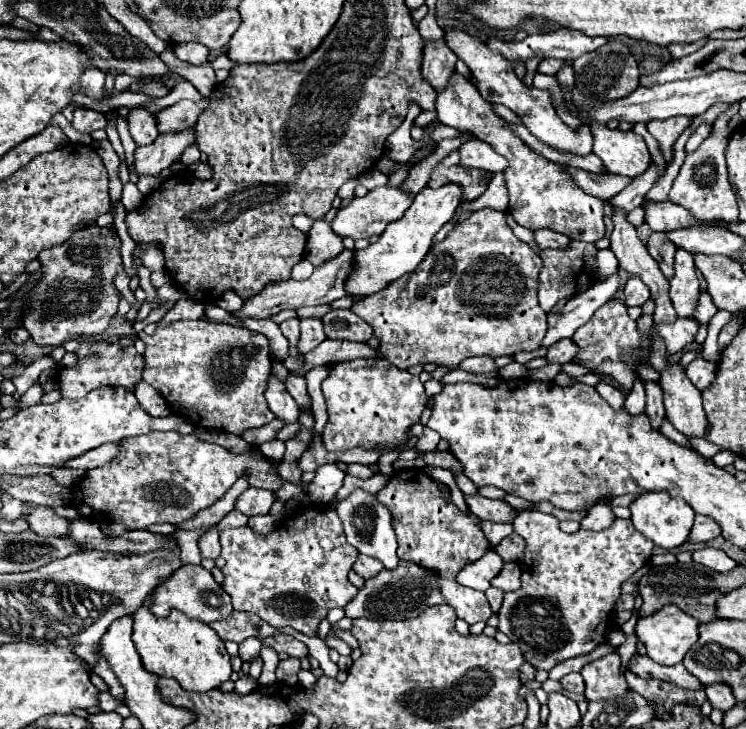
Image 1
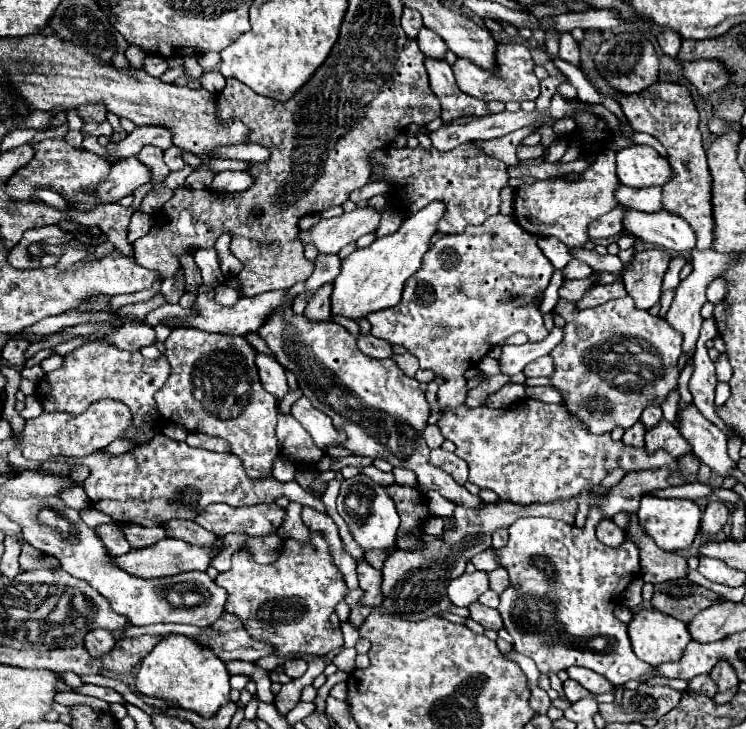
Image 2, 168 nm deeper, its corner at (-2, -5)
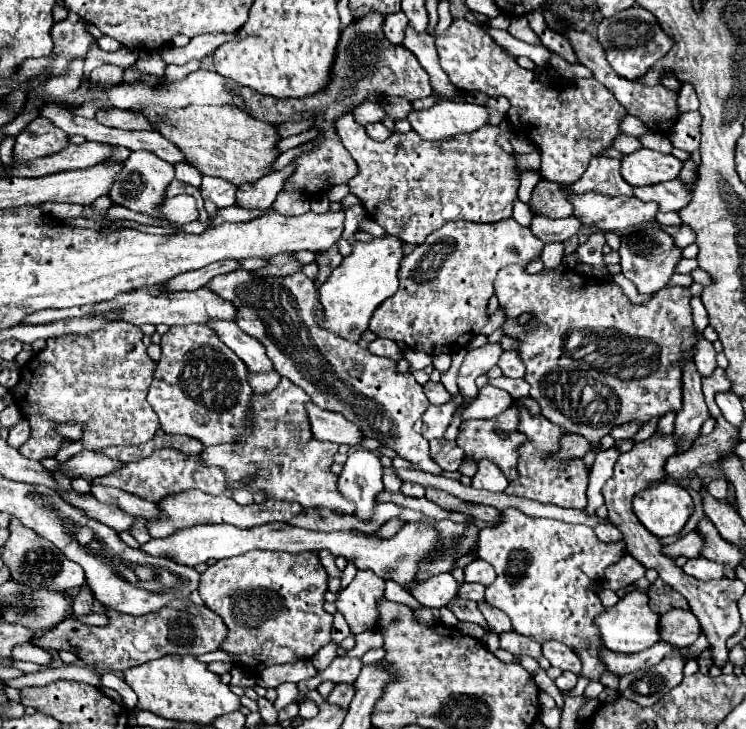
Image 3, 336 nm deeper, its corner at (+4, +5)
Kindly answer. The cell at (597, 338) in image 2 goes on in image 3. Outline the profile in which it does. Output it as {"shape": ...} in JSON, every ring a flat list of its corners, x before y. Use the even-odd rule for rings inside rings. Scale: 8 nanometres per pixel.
{"shape":[[563,264,537,274,527,274,523,266,505,266,495,280,495,296,505,312,503,332,519,342,517,354,525,364,525,380,531,384,529,396,537,400,541,414,565,432,591,440,591,426,613,428,635,420,647,424,667,412,681,410,681,362,693,360,697,346,689,288,665,286,649,302,633,304,615,282,581,276],[521,314,531,314,537,324,531,328,517,324]]}

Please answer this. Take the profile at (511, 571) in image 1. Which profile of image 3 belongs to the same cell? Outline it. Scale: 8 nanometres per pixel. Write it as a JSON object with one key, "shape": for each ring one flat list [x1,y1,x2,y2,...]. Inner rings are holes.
{"shape":[[479,558,473,560,469,566,465,566,463,574,465,574,465,582,475,582,475,584,483,584,483,586,489,586,495,582,493,566]]}

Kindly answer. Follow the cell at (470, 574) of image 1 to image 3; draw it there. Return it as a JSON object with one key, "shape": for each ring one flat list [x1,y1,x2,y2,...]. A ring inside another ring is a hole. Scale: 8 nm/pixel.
{"shape":[[445,572,417,582,409,592,425,608,443,608,451,598,457,596,457,582,449,572]]}

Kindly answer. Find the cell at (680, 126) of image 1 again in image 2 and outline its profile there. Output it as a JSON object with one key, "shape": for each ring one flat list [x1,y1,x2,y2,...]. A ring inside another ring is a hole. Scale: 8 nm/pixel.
{"shape":[[655,82,651,88,635,96,619,96,631,128,635,132,647,132,655,136,667,150,667,162,671,166,671,180,663,186,663,210,683,218,699,236,697,250,709,250,713,244,713,204,711,204,711,174,707,168,707,154,701,144,699,112,691,100,691,94,681,84]]}

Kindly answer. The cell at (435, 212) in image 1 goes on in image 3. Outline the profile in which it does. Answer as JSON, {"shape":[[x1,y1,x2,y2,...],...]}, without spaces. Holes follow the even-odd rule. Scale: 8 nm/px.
{"shape":[[393,236,375,238,373,242,357,242,353,254,343,258,341,266,331,272,331,276,319,288,319,302,323,308,323,318,317,324,349,342,359,342,361,334,369,328,369,318,373,310,393,296,399,288,397,270,403,258,403,242]]}

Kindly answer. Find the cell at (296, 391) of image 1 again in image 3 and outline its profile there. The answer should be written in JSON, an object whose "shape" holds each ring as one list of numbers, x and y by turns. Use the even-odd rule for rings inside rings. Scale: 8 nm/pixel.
{"shape":[[309,404,309,420,311,420,311,430,317,440,327,440,335,444,347,444,347,446,357,446,363,440,361,428,347,420,339,412,329,412,321,410,315,404]]}

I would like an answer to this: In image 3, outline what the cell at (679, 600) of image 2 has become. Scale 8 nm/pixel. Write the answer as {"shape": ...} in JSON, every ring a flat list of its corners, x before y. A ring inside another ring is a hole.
{"shape":[[657,578,649,586,647,594,649,594,649,606,657,614,665,614,673,608,689,608,685,598,681,594,677,594,677,590,673,590,669,584,665,584,661,578]]}

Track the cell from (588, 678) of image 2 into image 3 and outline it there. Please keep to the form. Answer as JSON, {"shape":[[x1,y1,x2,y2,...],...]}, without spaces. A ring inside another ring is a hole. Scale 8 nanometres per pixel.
{"shape":[[549,640,549,642,541,644,541,650,543,650,543,656,551,662,551,666,557,666,561,670,571,670,573,674,581,672,579,656,571,648,567,648,565,644]]}

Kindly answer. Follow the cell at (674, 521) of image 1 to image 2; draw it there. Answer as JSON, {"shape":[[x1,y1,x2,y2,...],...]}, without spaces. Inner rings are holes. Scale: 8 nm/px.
{"shape":[[643,496,641,506,637,510,637,518,643,532,647,532,647,536,651,536,659,548,673,552,673,550,683,550,691,546,691,542,699,532,701,510,693,500,675,500,675,498,663,500,655,496]]}

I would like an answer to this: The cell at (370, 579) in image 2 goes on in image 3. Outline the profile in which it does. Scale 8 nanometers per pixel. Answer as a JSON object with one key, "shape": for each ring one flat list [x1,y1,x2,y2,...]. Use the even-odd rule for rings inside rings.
{"shape":[[359,570,353,582,337,596,337,610,345,616,353,634,367,632,377,626,379,608,377,602,383,598,385,582,369,570]]}

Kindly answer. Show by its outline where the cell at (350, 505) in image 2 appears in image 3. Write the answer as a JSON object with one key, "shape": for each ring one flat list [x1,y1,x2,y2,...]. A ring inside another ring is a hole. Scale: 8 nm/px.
{"shape":[[353,450,345,462,339,488,345,498,355,502,357,516,361,518,369,518,377,506,377,494,383,490,381,472,383,466,379,458,369,450]]}

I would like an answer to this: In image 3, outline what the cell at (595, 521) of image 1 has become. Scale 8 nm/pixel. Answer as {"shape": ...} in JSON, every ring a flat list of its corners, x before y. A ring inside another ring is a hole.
{"shape":[[601,524,601,526,597,526,595,528,595,534,597,534,597,538,601,542,621,542,623,540,621,532,613,524]]}

